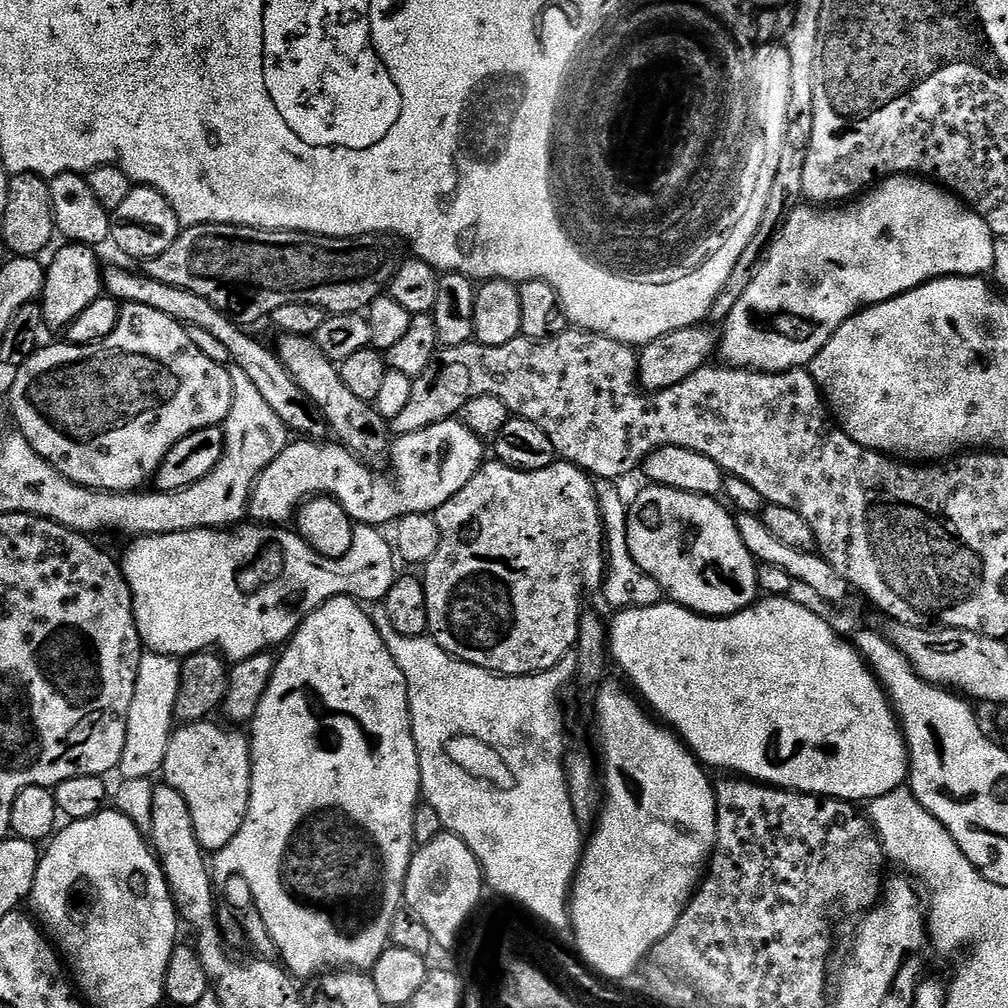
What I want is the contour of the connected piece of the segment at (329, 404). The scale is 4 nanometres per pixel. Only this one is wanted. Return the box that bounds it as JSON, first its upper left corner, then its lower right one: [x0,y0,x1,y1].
[274,335,394,470]

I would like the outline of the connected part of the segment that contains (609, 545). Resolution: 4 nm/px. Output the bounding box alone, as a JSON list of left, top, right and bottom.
[596,480,665,610]

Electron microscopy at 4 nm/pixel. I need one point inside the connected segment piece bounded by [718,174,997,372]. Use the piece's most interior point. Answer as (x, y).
(829, 262)

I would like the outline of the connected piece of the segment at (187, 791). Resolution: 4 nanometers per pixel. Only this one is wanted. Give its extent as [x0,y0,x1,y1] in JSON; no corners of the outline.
[162,719,252,854]

